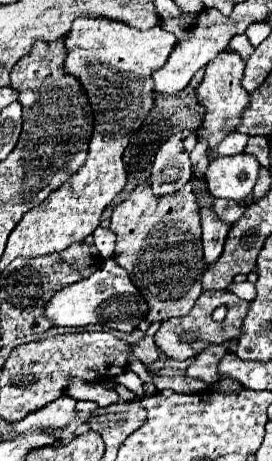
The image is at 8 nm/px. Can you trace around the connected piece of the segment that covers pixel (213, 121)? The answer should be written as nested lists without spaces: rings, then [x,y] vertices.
[[[221,52],[217,58],[213,58],[205,66],[205,78],[197,86],[197,98],[207,108],[205,120],[201,124],[199,138],[207,140],[209,148],[215,150],[215,146],[231,132],[235,132],[235,126],[241,122],[241,112],[249,106],[249,92],[241,86],[245,62],[237,52]]]

